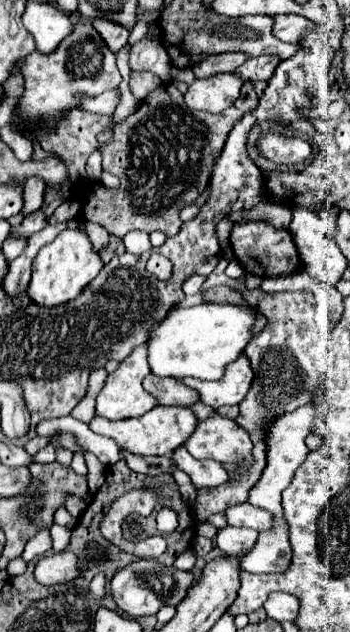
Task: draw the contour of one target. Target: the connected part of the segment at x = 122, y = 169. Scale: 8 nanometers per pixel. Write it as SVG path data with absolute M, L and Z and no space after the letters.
M249 81L243 85L241 95L233 105L235 109L231 107L217 115L187 109L183 93L171 83L163 83L149 93L149 99L139 105L137 113L115 127L111 143L101 151L103 169L119 177L119 189L105 191L97 183L91 183L91 187L85 187L85 193L77 195L83 205L79 215L85 221L99 223L111 235L121 239L133 229L175 235L181 229L179 211L191 205L209 185L215 159L221 155L233 123L255 105L257 93Z

